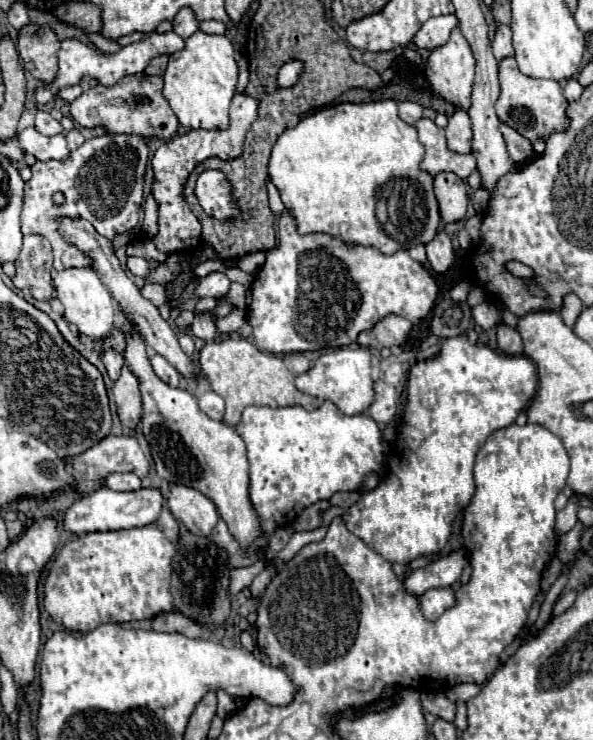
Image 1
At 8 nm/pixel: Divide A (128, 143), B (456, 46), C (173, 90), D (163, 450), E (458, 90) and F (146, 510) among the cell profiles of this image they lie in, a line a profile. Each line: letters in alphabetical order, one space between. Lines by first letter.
A
B E
C
D
F

